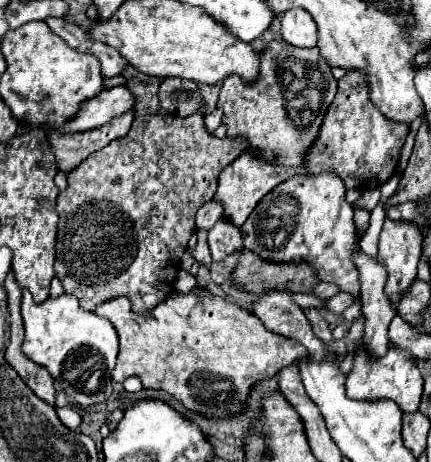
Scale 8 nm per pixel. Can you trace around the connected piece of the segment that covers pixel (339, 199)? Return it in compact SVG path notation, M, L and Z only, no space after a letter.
M322 172L322 174L304 174L304 176L292 176L290 180L284 180L278 184L260 204L256 210L248 216L246 224L240 228L244 236L244 248L258 254L262 260L272 262L300 262L306 260L314 266L318 278L322 282L334 282L342 292L358 294L360 282L356 266L350 260L350 254L358 248L356 238L356 226L354 226L354 206L346 202L346 186L334 172Z

